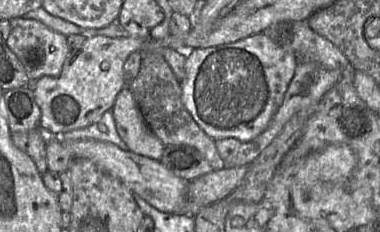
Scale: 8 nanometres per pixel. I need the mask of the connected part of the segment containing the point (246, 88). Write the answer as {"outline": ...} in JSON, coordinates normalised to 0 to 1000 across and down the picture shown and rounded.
{"outline":[[[695,138],[613,185],[511,207],[489,228],[487,336],[474,349],[479,440],[524,547],[558,599],[616,595],[655,612],[695,569],[747,435],[789,263]]]}

